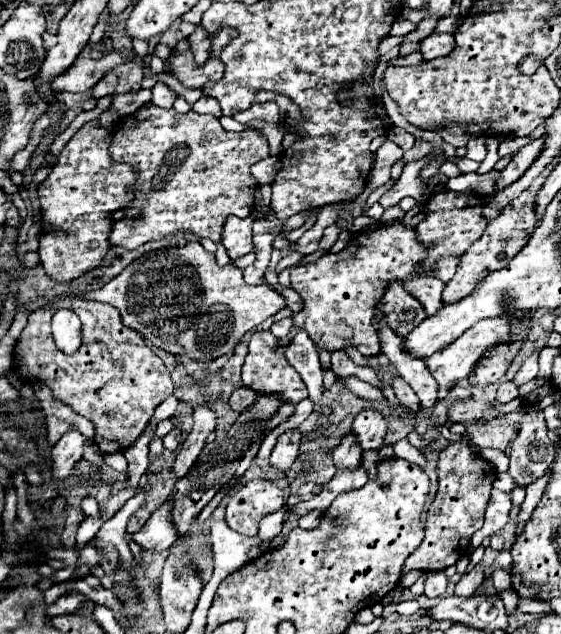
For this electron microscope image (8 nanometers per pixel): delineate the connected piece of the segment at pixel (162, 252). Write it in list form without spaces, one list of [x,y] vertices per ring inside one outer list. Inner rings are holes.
[[[191,241],[177,249],[165,247],[149,251],[101,289],[89,293],[63,293],[51,303],[67,295],[117,307],[123,323],[139,331],[149,343],[173,355],[189,355],[197,361],[209,361],[233,351],[247,331],[287,305],[287,299],[267,283],[247,285],[243,271],[233,263],[219,267],[215,255],[207,253],[199,241]]]

